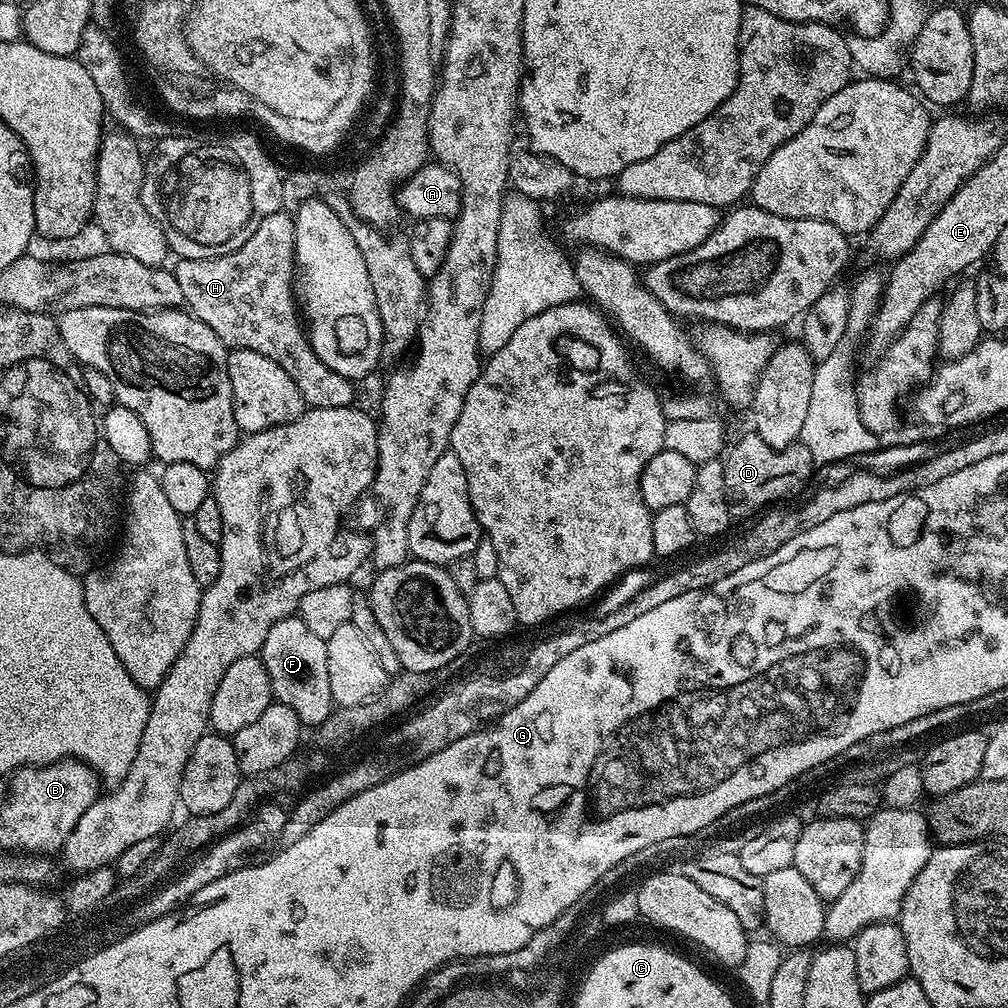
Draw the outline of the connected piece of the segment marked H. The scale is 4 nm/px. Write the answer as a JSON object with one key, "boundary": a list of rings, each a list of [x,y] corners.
{"boundary":[[[281,210],[270,214],[266,218],[262,218],[262,226],[258,226],[258,230],[254,230],[254,234],[250,234],[250,238],[246,238],[246,242],[242,242],[242,246],[238,246],[238,250],[234,250],[225,256],[215,256],[214,258],[202,258],[201,260],[182,260],[177,259],[174,264],[174,271],[178,278],[178,286],[182,286],[182,298],[186,305],[187,311],[191,312],[197,320],[206,322],[206,326],[210,326],[210,330],[214,330],[214,334],[218,334],[218,338],[229,349],[245,348],[246,350],[254,350],[258,354],[266,354],[266,358],[270,358],[274,362],[278,362],[278,366],[282,366],[282,370],[286,370],[286,374],[290,374],[290,378],[298,386],[300,397],[304,400],[305,405],[314,408],[346,408],[353,403],[352,388],[353,381],[345,378],[342,374],[338,374],[334,370],[330,370],[330,366],[326,366],[326,362],[322,362],[322,358],[318,358],[318,354],[314,354],[312,343],[306,335],[305,325],[302,323],[301,313],[298,311],[298,301],[294,295],[294,269],[296,267],[296,222],[291,215],[286,214],[287,211]]]}

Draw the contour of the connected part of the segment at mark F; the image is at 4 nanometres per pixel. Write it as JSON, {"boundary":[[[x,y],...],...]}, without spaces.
{"boundary":[[[293,614],[270,626],[270,634],[266,634],[266,642],[260,647],[258,655],[266,666],[273,697],[279,703],[290,706],[301,725],[324,725],[334,710],[325,640],[318,638],[298,615]]]}

